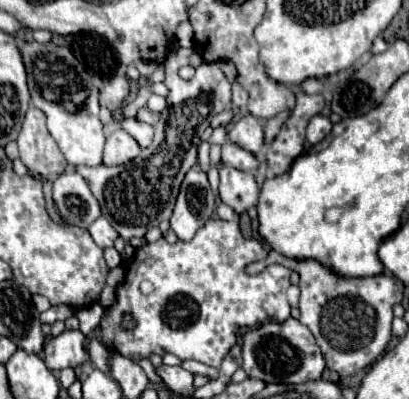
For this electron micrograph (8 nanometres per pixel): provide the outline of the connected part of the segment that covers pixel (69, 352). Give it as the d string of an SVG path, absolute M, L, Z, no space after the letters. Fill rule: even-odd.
M63 331L57 337L51 337L43 345L43 361L49 371L61 371L65 367L83 365L89 355L83 347L85 335L81 331Z

